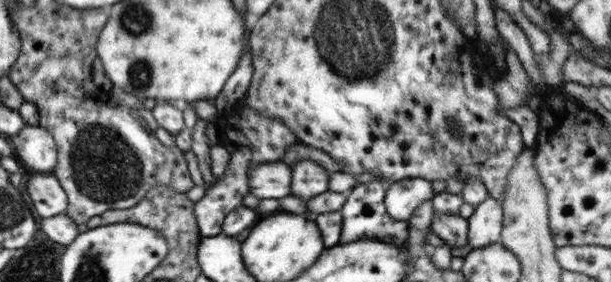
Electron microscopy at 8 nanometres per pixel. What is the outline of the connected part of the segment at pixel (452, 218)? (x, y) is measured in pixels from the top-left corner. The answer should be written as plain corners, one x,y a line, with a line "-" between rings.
441,213
433,216
431,231
447,242
450,249
455,253
461,253
468,248
468,228
467,220
460,215
453,213

